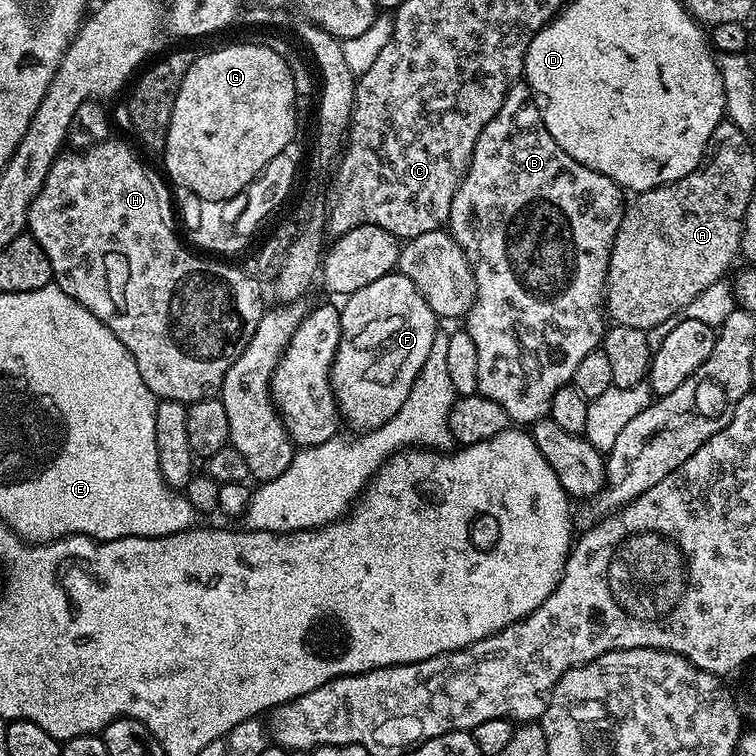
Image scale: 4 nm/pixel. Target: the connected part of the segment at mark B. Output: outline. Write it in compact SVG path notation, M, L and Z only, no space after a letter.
M527 87L511 88L502 102L500 112L490 118L490 122L482 130L478 142L472 151L472 161L468 164L468 171L464 173L464 181L458 186L454 194L454 202L450 206L450 218L447 227L452 236L462 246L470 265L471 283L476 283L474 299L466 313L466 331L470 338L474 338L474 350L478 350L478 386L479 395L498 402L508 415L509 421L520 426L531 426L537 420L545 419L550 410L550 402L558 390L571 381L574 370L578 370L578 362L586 358L586 354L597 351L601 347L606 331L606 280L608 274L608 259L612 253L612 243L618 234L618 226L624 221L626 207L625 189L616 185L613 180L606 178L606 174L598 174L598 170L590 170L590 166L582 166L550 134L540 116L540 109L528 101L530 92Z

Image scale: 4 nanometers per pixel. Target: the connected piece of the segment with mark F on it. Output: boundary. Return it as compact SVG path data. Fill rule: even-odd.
M398 270L362 286L362 290L352 293L343 301L340 308L340 345L334 354L332 363L332 393L336 396L336 407L339 415L356 430L380 428L392 416L402 410L414 382L420 377L426 358L430 358L430 346L438 338L436 332L438 317L436 311L428 305L428 300Z

